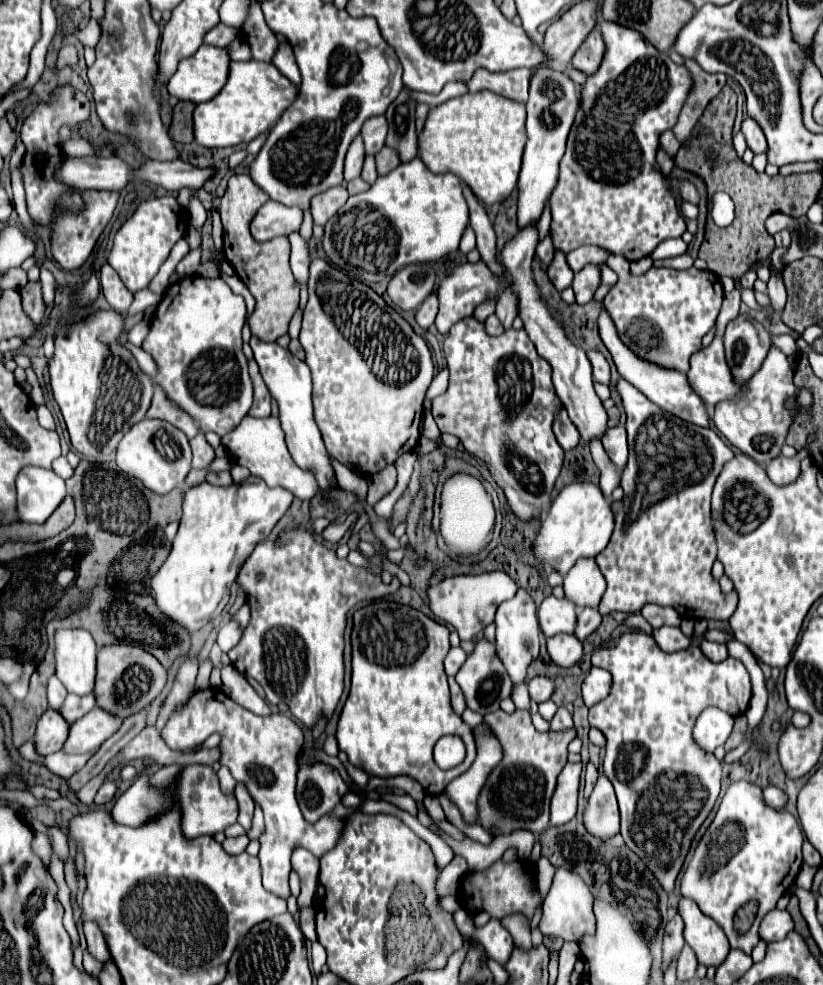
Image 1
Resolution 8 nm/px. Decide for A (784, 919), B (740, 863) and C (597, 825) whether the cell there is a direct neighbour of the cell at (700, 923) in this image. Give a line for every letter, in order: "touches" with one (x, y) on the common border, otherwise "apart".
A: apart
B: touches (711, 918)
C: apart

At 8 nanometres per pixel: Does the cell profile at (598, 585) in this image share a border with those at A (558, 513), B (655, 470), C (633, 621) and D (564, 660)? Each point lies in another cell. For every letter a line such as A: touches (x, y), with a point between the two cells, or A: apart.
A: touches (576, 562)
B: touches (603, 578)
C: apart
D: apart

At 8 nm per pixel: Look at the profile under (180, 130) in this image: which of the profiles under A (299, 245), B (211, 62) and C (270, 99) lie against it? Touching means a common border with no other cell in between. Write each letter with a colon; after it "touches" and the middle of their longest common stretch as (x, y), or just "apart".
A: apart
B: touches (188, 101)
C: touches (192, 123)

